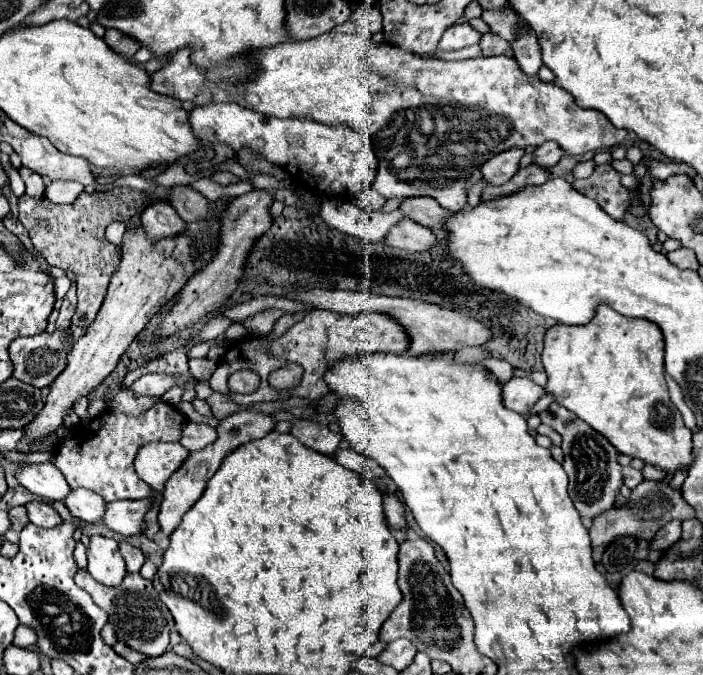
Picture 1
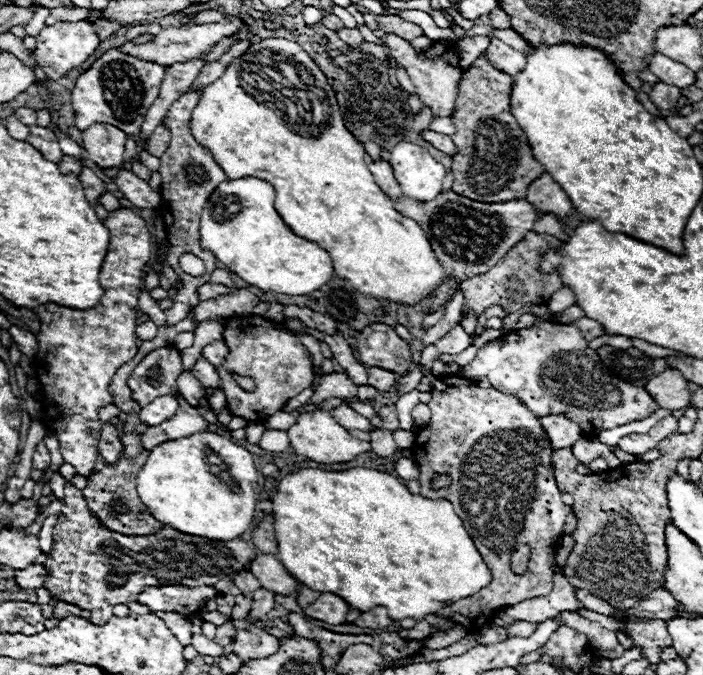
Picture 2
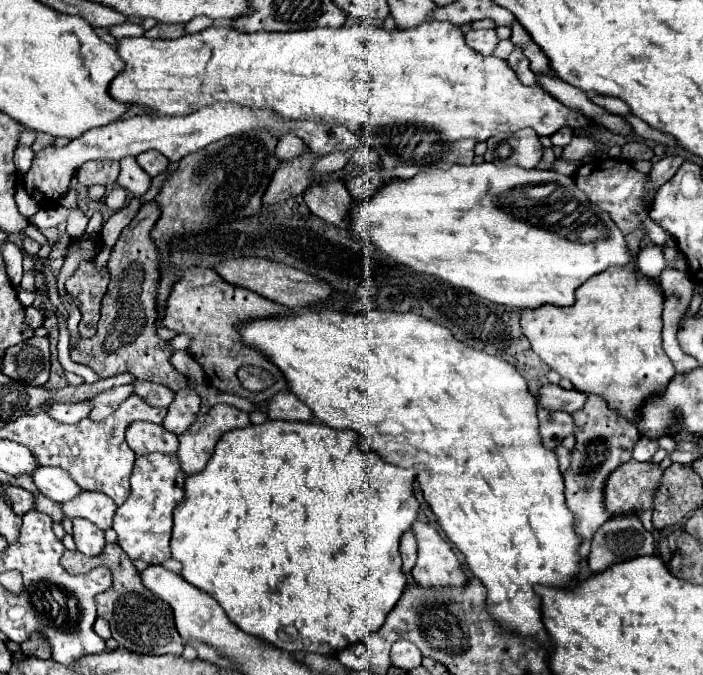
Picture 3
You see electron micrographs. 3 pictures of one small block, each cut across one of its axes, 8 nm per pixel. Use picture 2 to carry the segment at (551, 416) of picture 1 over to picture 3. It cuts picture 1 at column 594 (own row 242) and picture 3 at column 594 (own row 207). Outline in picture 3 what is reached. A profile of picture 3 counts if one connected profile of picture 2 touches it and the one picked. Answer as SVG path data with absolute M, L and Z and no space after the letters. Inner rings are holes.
M590 396L588 404L584 404L584 408L580 412L574 412L572 416L576 420L576 432L574 432L576 448L572 450L572 464L564 474L566 504L574 514L578 536L582 540L590 540L594 532L608 520L602 496L604 480L608 472L612 472L614 468L632 458L632 448L640 438L640 432L624 416L610 410L600 396Z

